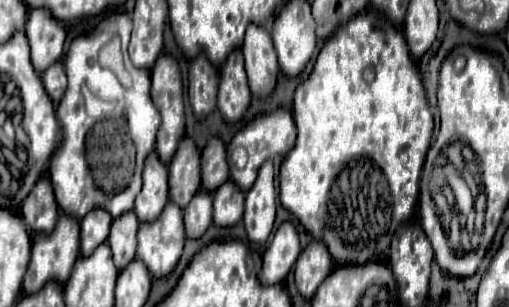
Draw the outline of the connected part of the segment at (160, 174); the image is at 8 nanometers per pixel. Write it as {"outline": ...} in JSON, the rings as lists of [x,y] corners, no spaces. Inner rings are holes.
{"outline":[[[150,153],[144,167],[144,185],[136,197],[134,213],[140,223],[150,223],[158,219],[164,205],[168,203],[168,167]]]}

